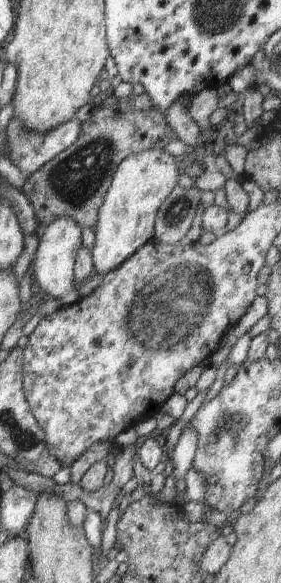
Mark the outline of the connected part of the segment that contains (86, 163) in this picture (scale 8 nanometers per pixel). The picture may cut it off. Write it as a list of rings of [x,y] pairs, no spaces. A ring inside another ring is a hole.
[[[130,94],[128,98],[116,98],[112,95],[101,105],[92,108],[90,118],[81,124],[78,140],[70,148],[66,148],[25,178],[22,193],[32,206],[36,222],[42,228],[56,222],[58,218],[70,218],[81,229],[94,228],[117,165],[131,154],[164,149],[170,142],[178,141],[176,134],[166,123],[165,114],[152,104],[148,94]],[[126,106],[130,108],[128,118]]]

